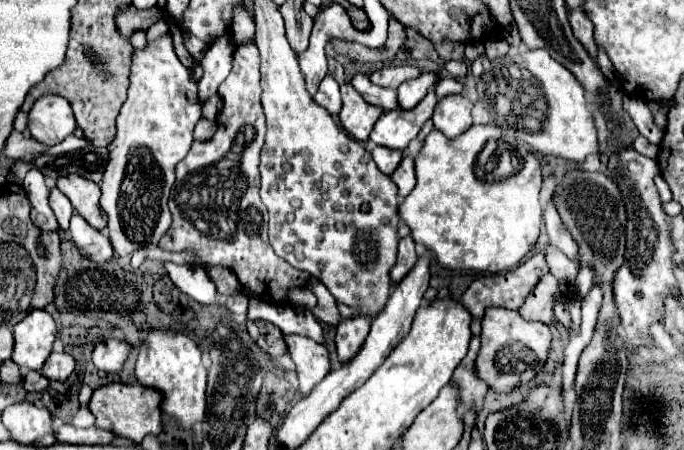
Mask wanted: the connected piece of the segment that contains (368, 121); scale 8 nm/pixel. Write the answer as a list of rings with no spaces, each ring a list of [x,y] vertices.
[[[351,84],[341,86],[341,96],[343,96],[343,108],[339,112],[339,122],[343,130],[359,142],[369,140],[373,124],[377,122],[383,110],[365,102],[363,96],[355,88],[351,88]]]

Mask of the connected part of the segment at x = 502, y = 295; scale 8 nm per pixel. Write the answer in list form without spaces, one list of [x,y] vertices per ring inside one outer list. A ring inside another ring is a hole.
[[[545,252],[533,254],[527,262],[523,262],[519,268],[505,272],[505,274],[495,274],[495,276],[481,276],[471,282],[467,292],[461,296],[461,306],[465,306],[473,318],[483,316],[483,308],[487,306],[503,306],[509,310],[519,310],[525,302],[525,298],[533,292],[533,288],[539,284],[539,280],[549,274],[549,266],[545,264]]]

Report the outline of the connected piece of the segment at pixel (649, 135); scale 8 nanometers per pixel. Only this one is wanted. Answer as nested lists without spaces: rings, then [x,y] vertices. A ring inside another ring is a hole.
[[[625,96],[623,102],[627,104],[629,116],[631,116],[631,120],[635,122],[637,130],[639,130],[649,142],[659,144],[663,134],[661,134],[661,130],[655,126],[655,122],[653,122],[653,112],[649,110],[649,106],[647,106],[643,100],[631,98],[631,96]]]

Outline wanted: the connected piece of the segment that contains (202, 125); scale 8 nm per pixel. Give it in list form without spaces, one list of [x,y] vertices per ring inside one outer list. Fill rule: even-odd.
[[[201,118],[201,120],[197,122],[197,126],[195,126],[195,134],[193,134],[193,136],[195,136],[195,140],[199,140],[199,142],[211,140],[211,138],[213,138],[215,128],[217,128],[217,124],[215,124],[215,122]]]

